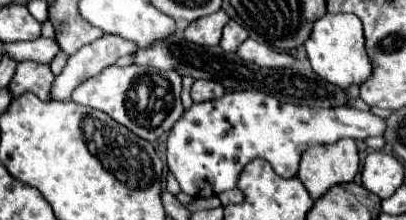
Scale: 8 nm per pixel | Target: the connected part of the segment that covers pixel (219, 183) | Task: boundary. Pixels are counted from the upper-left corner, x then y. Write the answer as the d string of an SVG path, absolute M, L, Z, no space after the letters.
M233 91L209 103L193 103L191 109L181 115L167 139L167 165L177 177L183 193L193 197L211 197L233 189L241 169L255 157L267 159L279 177L289 179L297 175L299 155L305 151L305 147L315 143L335 143L345 137L367 139L383 135L385 131L385 119L373 115L371 111L359 111L355 107L337 107L333 111L305 111L305 107L289 107L289 103L269 99L267 95L257 95L257 91Z

